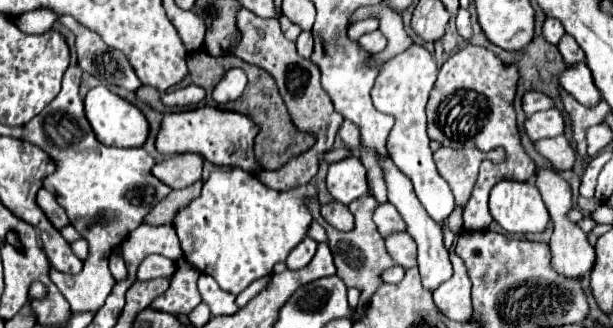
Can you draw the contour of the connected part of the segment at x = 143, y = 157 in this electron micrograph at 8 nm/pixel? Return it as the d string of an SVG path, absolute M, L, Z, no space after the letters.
M60 16L60 20L76 34L78 64L74 68L68 68L60 94L24 126L22 138L40 146L58 164L58 170L44 180L44 188L56 194L58 204L66 208L70 224L82 234L82 238L70 243L72 251L84 261L89 254L90 244L90 256L84 262L80 274L62 274L52 270L50 278L62 290L62 296L70 302L72 312L96 312L104 306L104 300L114 286L114 278L108 270L110 252L122 244L134 228L142 224L150 208L166 198L172 188L152 176L152 166L156 160L144 148L104 146L92 134L92 126L88 126L88 120L84 118L84 100L78 94L82 74L88 72L94 76L108 76L108 80L132 80L134 92L142 84L138 82L138 76L134 74L128 58L124 58L120 50L106 46L94 30L80 26L72 16Z

